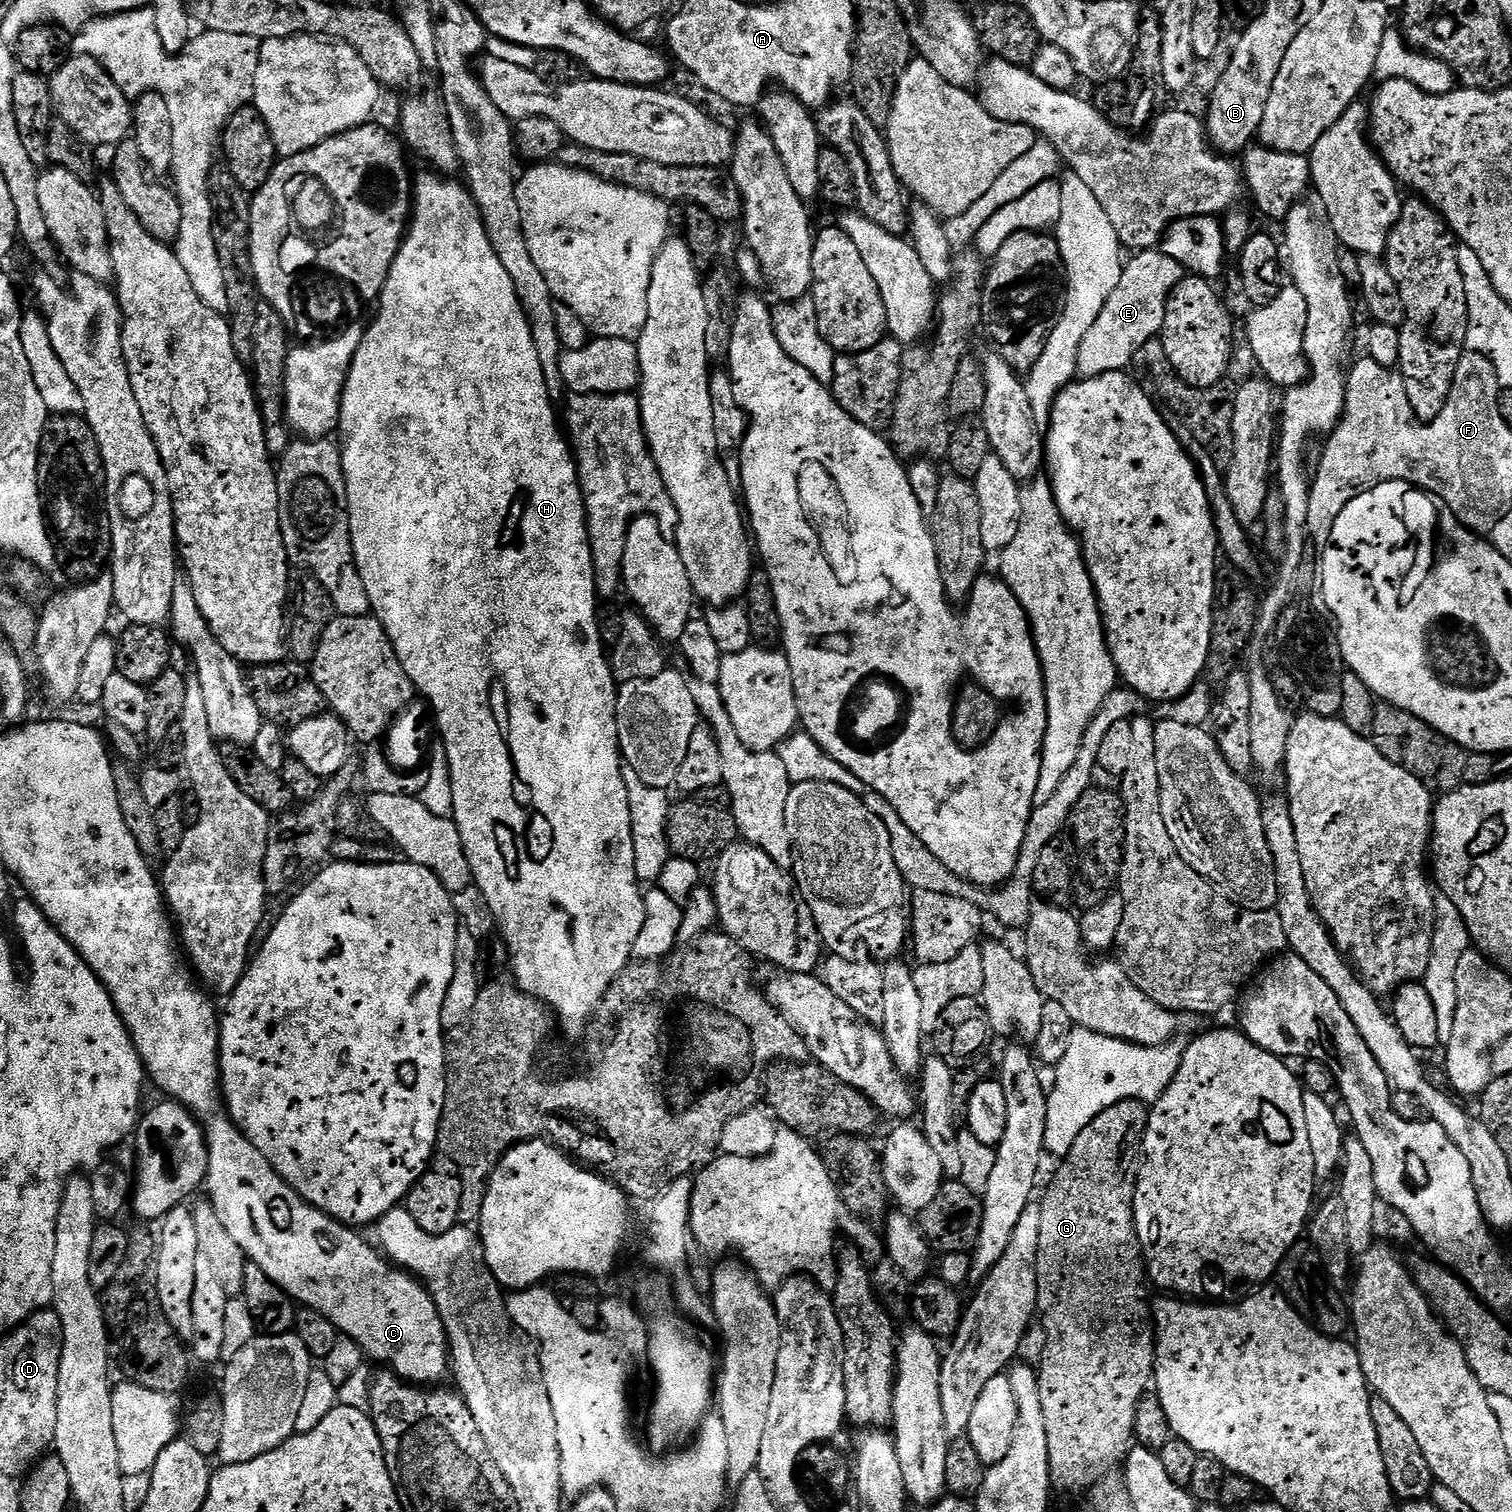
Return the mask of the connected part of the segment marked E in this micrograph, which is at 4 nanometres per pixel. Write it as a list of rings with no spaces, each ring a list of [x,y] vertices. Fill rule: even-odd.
[[[1140,250],[1135,253],[1132,261],[1127,261],[1122,270],[1122,278],[1118,278],[1118,286],[1114,286],[1114,294],[1106,298],[1106,306],[1102,306],[1102,314],[1098,314],[1094,326],[1082,340],[1082,346],[1076,359],[1076,371],[1081,377],[1101,376],[1107,372],[1123,372],[1132,359],[1143,353],[1146,342],[1157,339],[1164,329],[1166,306],[1172,291],[1184,281],[1186,270],[1174,258],[1166,258],[1159,250]]]

